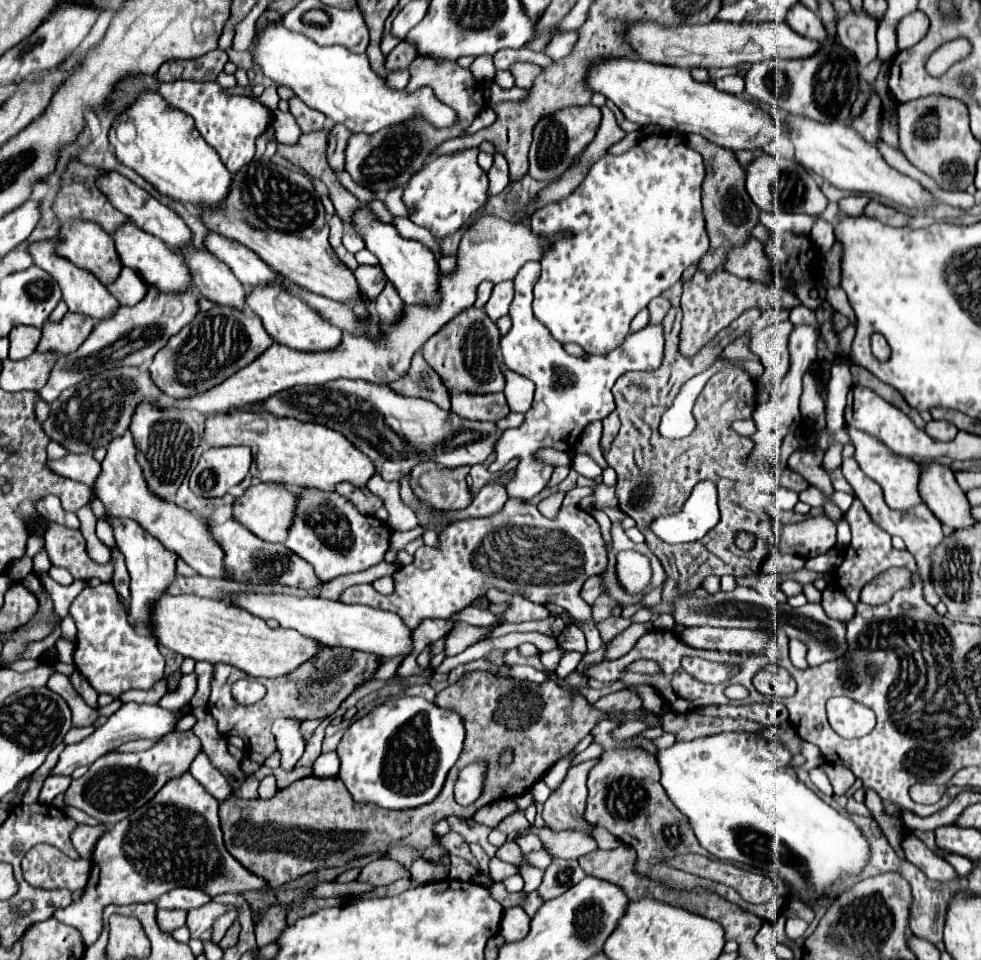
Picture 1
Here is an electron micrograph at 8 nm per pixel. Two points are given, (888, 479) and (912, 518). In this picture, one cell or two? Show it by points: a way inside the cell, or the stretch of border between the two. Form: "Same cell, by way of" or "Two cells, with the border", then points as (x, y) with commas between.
Two cells, with the border (854, 457), (863, 473), (866, 473), (873, 481), (880, 485), (886, 504), (891, 509), (912, 509), (922, 502)

